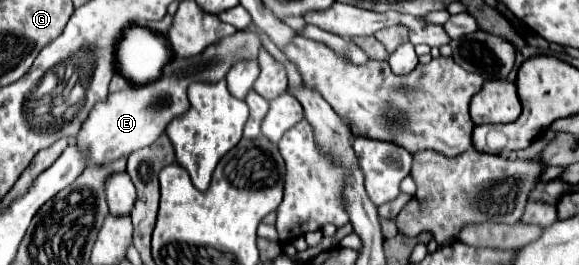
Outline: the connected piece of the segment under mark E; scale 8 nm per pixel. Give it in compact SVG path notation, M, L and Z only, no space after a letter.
M235 31L229 37L223 37L219 43L209 45L203 53L195 57L173 57L167 67L163 67L163 75L143 87L129 87L117 93L109 93L109 97L97 103L87 121L83 123L75 143L89 151L89 165L103 165L111 163L119 157L127 157L133 151L151 145L167 127L173 117L183 115L189 109L187 87L191 83L217 83L225 79L229 69L239 61L253 61L257 59L259 51L263 49L261 37L251 31Z

